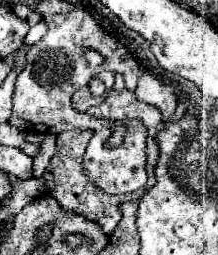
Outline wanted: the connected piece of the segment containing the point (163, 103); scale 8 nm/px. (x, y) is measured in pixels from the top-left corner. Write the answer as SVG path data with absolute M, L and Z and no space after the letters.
M143 71L143 77L139 79L135 95L137 95L139 101L155 105L161 111L161 125L167 123L171 119L171 115L175 113L177 95L175 95L173 85L159 83L159 79L149 75L147 71Z

